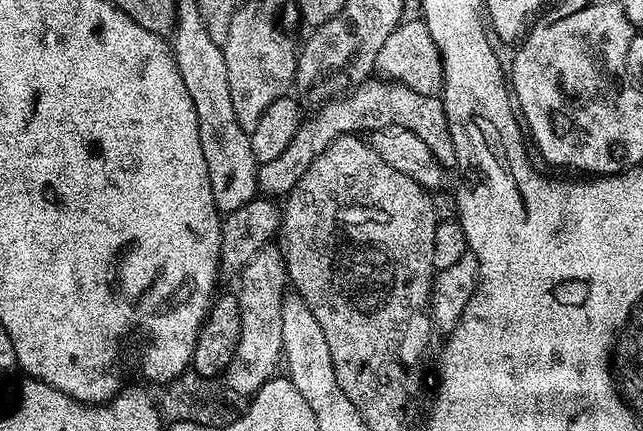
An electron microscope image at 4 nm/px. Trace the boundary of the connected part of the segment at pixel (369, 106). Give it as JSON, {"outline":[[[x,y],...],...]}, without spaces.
{"outline":[[[369,78],[357,88],[345,92],[342,98],[321,104],[311,115],[309,120],[308,117],[301,119],[292,141],[286,150],[282,150],[282,154],[278,154],[278,158],[274,158],[274,162],[266,162],[257,167],[256,186],[265,197],[287,196],[298,178],[306,174],[310,162],[314,162],[314,158],[318,158],[318,154],[322,154],[322,150],[331,146],[339,136],[349,134],[371,134],[377,130],[402,126],[418,134],[418,138],[430,146],[430,154],[434,154],[440,164],[452,166],[456,163],[454,142],[450,138],[444,102],[439,95],[418,94],[418,90],[410,90],[410,86],[402,86],[383,78]]]}

